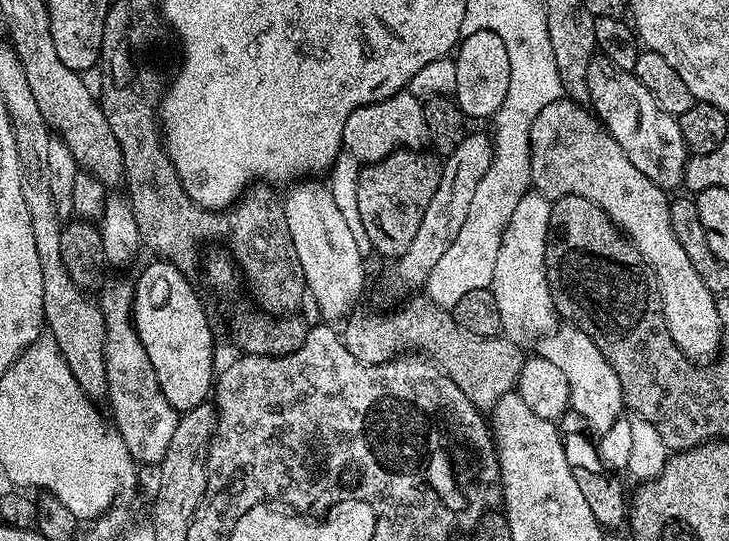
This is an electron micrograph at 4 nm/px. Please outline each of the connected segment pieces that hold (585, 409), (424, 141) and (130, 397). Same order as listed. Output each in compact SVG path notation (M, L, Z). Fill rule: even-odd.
M571 326L557 327L547 333L539 344L539 355L554 362L562 373L566 374L571 411L582 414L585 425L593 433L610 431L615 426L620 411L625 411L626 405L622 386L618 382L618 374L614 374L610 362L606 362L606 358L602 354L602 350L598 350L598 346L589 338L587 332Z
M401 90L382 102L363 104L346 118L342 138L343 151L353 155L362 166L386 158L397 148L423 149L429 143L423 103L418 97Z
M116 280L113 284L105 283L99 293L101 296L98 296L102 318L106 322L106 398L112 402L114 427L120 433L122 442L126 442L130 454L141 465L156 466L166 454L166 446L170 446L170 438L174 435L174 426L178 426L181 413L166 402L166 394L162 394L158 386L154 366L150 366L150 358L132 323L133 291L129 281L127 284L124 280Z

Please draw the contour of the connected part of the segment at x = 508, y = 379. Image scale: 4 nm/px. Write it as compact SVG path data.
M426 294L413 295L404 303L404 307L388 316L353 313L347 317L342 339L357 361L378 365L407 352L423 354L482 412L491 411L501 397L515 389L526 359L517 341L502 334L494 337L472 335L457 324L449 309L438 306Z

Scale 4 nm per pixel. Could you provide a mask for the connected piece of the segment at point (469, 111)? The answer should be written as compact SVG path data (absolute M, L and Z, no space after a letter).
M477 32L461 39L454 52L456 62L456 91L454 99L458 107L464 111L465 117L484 120L495 117L497 110L506 102L506 90L510 90L510 53L506 51L506 42L498 38L496 32Z

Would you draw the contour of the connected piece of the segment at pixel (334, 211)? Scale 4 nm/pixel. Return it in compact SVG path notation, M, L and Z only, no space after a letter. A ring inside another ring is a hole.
M296 182L291 185L292 188L288 192L288 197L285 195L283 197L282 203L284 205L284 213L286 214L286 226L290 226L290 238L294 238L294 250L298 250L298 262L302 262L302 274L304 275L304 282L307 288L307 291L310 293L311 299L312 296L316 299L316 304L320 307L320 312L325 316L325 321L336 322L336 320L341 316L341 318L347 317L349 315L352 303L360 296L360 291L364 288L364 264L366 264L366 258L359 253L357 243L354 242L352 232L349 231L349 226L345 223L345 219L342 218L341 211L338 210L337 203L334 202L329 189L325 187L322 183L320 184L308 184L312 182Z

